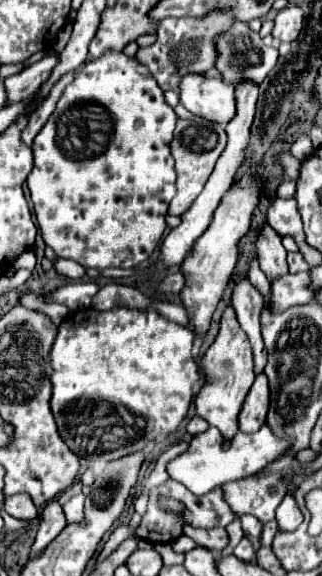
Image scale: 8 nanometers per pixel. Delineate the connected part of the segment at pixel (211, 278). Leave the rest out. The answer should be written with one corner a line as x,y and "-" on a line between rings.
242,176
240,182
222,198
208,230
196,240
196,246
192,246
192,254
188,254
188,258
180,266
180,272
184,274
184,280
186,280
184,290
180,292
180,300
188,312
190,328
200,338
206,336
212,322
212,314
222,298
222,292
230,280
230,274
234,272
234,266
238,260
238,240
250,228
250,218
258,204
260,188
262,188
262,180
256,180
254,176
246,176
246,178

